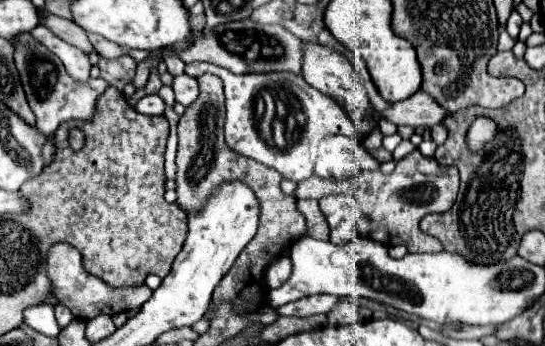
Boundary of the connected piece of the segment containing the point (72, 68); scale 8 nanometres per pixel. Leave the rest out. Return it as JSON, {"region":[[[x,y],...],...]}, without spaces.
{"region":[[[39,24],[35,30],[31,30],[31,36],[41,42],[45,48],[49,48],[57,58],[61,58],[67,74],[75,80],[75,82],[87,82],[91,80],[91,62],[87,58],[87,54],[67,42],[63,42],[61,38],[55,38],[43,24]]]}

